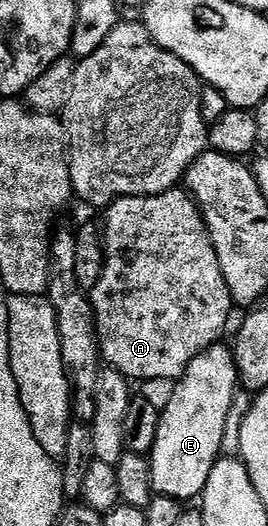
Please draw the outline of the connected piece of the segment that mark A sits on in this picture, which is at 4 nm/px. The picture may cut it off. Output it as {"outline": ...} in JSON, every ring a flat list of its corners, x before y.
{"outline":[[174,188,164,190,161,194,116,199,109,203,104,214,103,249,105,251,105,264,101,267,100,280,91,292,93,320,97,331,100,357,106,367,119,371,126,380,142,378,145,382,157,382,160,378,177,378,181,373,184,375,197,356,222,341,221,333,224,332,225,325,229,322,229,313,235,310,234,300,229,295,229,289,223,280,220,268,217,267,217,257,213,251,213,245,209,242,209,235,205,232,205,224,199,207,184,189]]}

